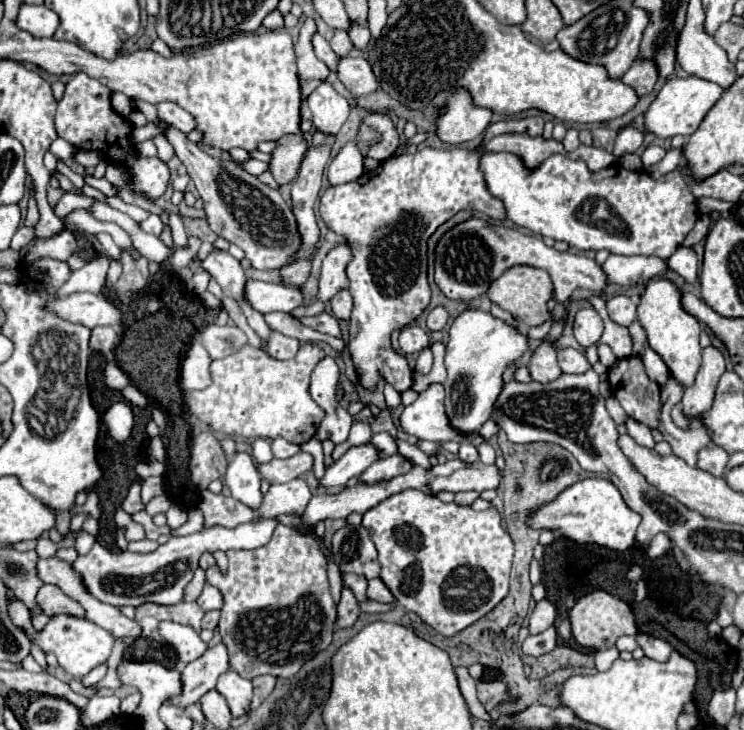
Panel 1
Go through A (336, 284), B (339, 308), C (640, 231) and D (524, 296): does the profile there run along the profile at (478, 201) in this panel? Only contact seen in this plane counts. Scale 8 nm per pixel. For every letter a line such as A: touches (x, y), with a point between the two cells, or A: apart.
A: touches (348, 263)
B: touches (352, 302)
C: touches (486, 185)
D: apart

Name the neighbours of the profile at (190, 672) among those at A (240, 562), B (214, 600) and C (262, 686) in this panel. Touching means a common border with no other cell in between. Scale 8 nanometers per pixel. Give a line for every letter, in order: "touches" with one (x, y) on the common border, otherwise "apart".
A: touches (226, 651)
B: apart
C: apart

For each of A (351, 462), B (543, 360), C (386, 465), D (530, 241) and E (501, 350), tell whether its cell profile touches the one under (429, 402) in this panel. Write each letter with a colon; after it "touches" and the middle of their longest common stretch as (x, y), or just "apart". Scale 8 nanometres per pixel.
A: apart
B: apart
C: apart
D: apart
E: touches (449, 418)

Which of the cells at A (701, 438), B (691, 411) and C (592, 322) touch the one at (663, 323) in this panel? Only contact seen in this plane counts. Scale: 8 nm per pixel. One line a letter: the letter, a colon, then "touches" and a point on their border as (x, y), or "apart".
A: touches (677, 380)
B: touches (697, 370)
C: apart

